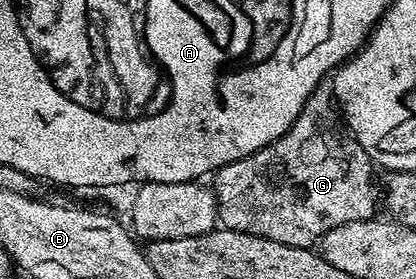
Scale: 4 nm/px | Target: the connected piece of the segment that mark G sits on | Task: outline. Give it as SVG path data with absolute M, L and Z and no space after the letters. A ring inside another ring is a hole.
M323 81L315 90L313 90L311 97L307 97L307 101L303 105L303 109L299 113L297 120L294 121L275 141L271 141L263 149L259 149L255 153L251 153L239 161L231 161L227 165L220 167L212 176L213 183L211 182L211 190L213 196L217 198L217 217L220 226L224 228L224 230L251 233L252 235L258 235L259 237L270 239L271 241L279 241L283 245L291 245L292 247L312 248L314 245L320 244L321 238L331 229L335 229L339 225L347 225L351 221L372 219L378 214L379 183L376 183L376 181L373 180L373 171L375 172L373 160L370 159L367 152L363 149L363 145L359 145L354 141L343 122L343 116L337 105L337 98L333 96L332 82Z

